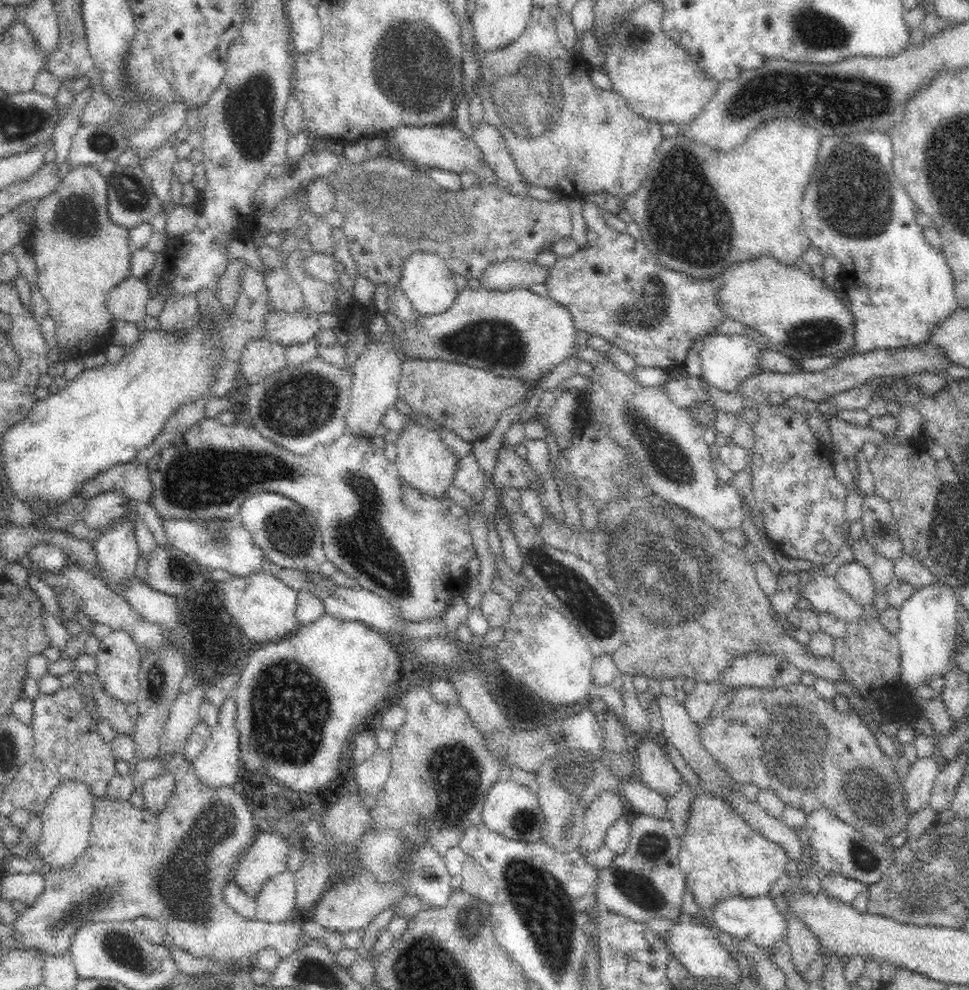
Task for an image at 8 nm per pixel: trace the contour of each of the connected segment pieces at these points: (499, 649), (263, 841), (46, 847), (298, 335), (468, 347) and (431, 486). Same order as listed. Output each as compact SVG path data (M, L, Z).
M537 587L536 591L520 594L520 596L521 604L511 606L513 615L504 624L505 637L495 645L497 660L502 666L504 674L511 678L512 686L526 688L528 694L532 693L548 704L554 704L554 706L580 704L593 690L592 664L594 664L595 658L586 640L567 618L546 605Z
M258 832L252 847L241 856L241 864L236 868L232 881L248 894L248 896L256 898L260 894L262 886L274 876L282 875L289 871L289 855L293 845L276 832Z
M78 779L61 780L50 794L46 806L38 814L43 822L43 832L39 844L33 850L52 870L70 868L82 852L86 851L97 812L97 800L100 798L92 793L92 787Z
M304 310L304 315L288 315L285 312L271 311L264 318L264 339L280 344L283 348L302 345L316 339L320 334L318 314Z
M483 287L459 291L448 312L421 317L418 327L405 325L405 328L406 334L399 338L407 359L462 364L535 385L561 364L573 360L579 332L572 313L549 296L540 297L524 288L498 292Z
M420 423L409 424L398 435L395 444L398 456L394 464L399 476L418 491L446 498L446 489L453 484L458 464L456 457L444 446L432 428L428 429Z

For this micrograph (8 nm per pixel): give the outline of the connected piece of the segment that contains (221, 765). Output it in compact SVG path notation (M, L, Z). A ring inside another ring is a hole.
M231 692L219 707L218 718L216 723L211 726L211 737L206 748L204 748L204 752L192 762L196 773L198 773L198 779L214 786L226 786L227 784L241 785L240 780L243 771L238 744L237 704L234 694Z

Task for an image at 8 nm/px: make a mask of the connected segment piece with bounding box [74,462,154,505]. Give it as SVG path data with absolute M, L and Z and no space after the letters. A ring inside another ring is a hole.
M147 464L117 465L115 468L100 474L96 479L86 482L74 496L86 495L92 499L104 492L121 492L128 500L149 504L154 494L152 474Z

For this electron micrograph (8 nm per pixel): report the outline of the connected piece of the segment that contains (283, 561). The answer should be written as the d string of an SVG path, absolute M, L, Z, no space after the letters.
M258 492L248 496L240 506L239 514L243 519L243 526L253 536L253 542L261 548L263 554L273 563L285 569L304 570L308 572L320 573L322 564L328 561L326 551L324 551L324 541L322 541L322 531L318 530L316 519L310 511L298 504L296 501L280 493Z

